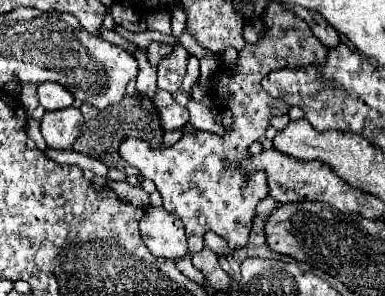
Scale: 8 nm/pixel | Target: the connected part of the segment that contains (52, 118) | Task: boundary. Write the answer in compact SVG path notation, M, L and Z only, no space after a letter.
M75 106L45 112L41 118L41 134L49 148L61 148L67 150L73 146L73 142L79 138L83 126L81 110Z

